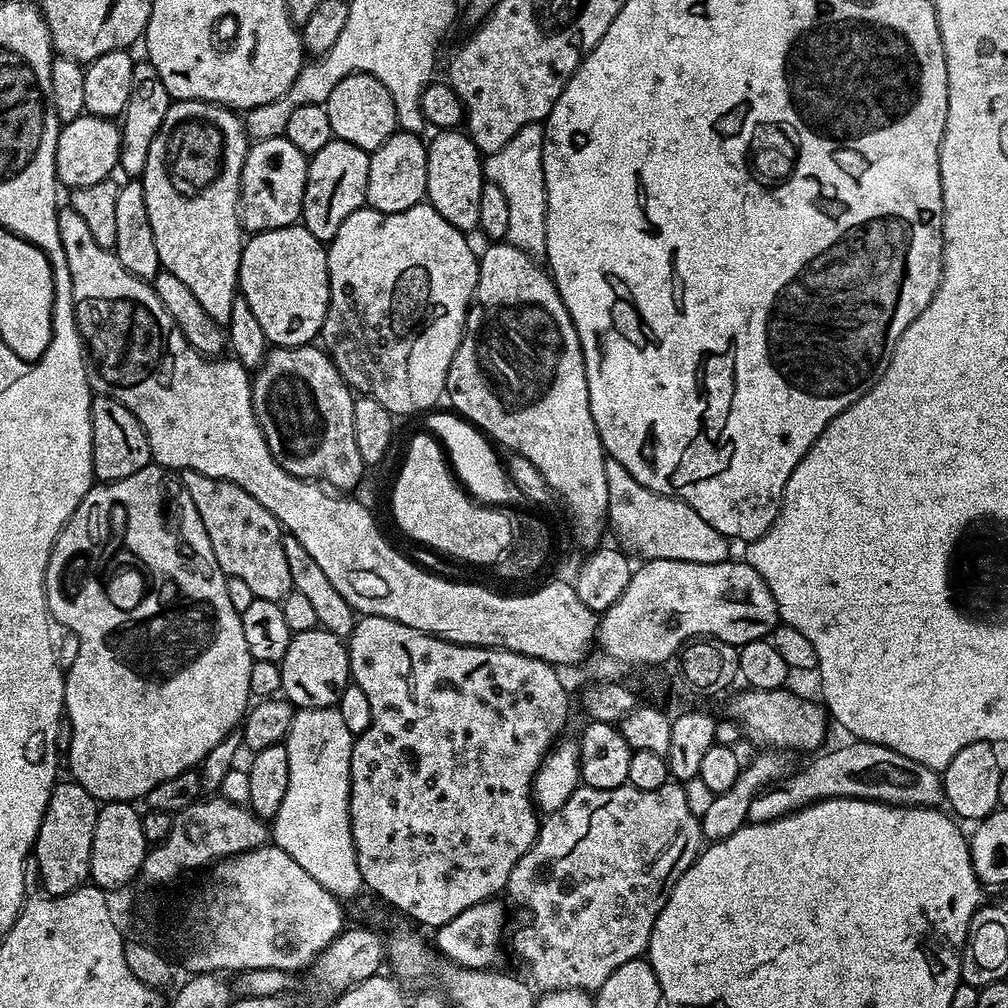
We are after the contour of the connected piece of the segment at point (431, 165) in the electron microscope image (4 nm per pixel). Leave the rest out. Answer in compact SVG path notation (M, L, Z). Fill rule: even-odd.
M440 130L435 135L428 144L427 203L431 204L434 210L438 210L438 214L442 214L442 218L446 218L450 226L465 234L472 234L472 231L475 233L480 227L478 214L481 213L482 186L486 183L482 175L482 154L476 148L475 142L463 131Z

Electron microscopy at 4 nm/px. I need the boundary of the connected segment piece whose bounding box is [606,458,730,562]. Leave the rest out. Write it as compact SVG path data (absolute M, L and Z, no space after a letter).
M606 459L608 524L644 560L720 562L729 559L727 537L714 530L685 500L663 496L638 482L616 460Z

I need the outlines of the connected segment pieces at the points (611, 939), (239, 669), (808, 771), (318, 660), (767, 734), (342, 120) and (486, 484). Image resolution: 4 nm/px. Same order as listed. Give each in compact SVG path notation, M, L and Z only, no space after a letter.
M669 782L663 784L658 790L638 790L626 783L620 788L590 788L581 786L566 798L566 802L557 812L549 812L543 817L540 831L536 834L536 841L518 858L514 870L510 870L510 878L506 889L507 903L516 907L516 929L510 932L510 948L516 951L516 956L528 967L532 975L531 983L544 992L557 992L571 988L595 990L623 966L625 962L639 960L647 953L650 934L654 930L654 922L658 914L662 914L662 906L672 893L672 887L682 878L682 874L689 868L702 851L702 837L700 835L700 818L690 810L690 802L686 802L684 784Z
M149 462L142 470L138 470L138 474L130 474L130 478L97 483L85 494L82 502L74 510L74 514L64 523L64 528L58 534L58 538L52 547L50 562L46 566L44 589L46 590L51 619L57 625L60 623L62 627L69 628L76 635L76 657L73 658L72 665L69 668L67 665L64 677L64 711L66 719L72 723L72 745L68 753L66 753L66 760L68 760L69 766L72 767L72 772L70 772L71 779L81 784L97 802L107 802L109 800L136 802L139 801L139 796L140 799L147 797L148 792L154 790L154 786L158 786L158 782L162 782L166 778L174 778L174 774L182 774L203 764L206 754L210 754L210 750L214 750L214 746L218 746L218 742L222 742L222 738L226 738L226 734L237 731L238 725L243 721L250 707L250 697L252 696L250 674L253 659L250 654L250 646L246 646L246 634L242 634L241 612L234 610L234 605L230 603L230 594L226 594L227 585L228 577L224 575L224 572L218 566L218 558L214 558L214 550L210 546L210 538L206 534L206 526L202 526L202 518L198 518L198 510L194 510L194 502L190 502L190 494L186 494L184 483L180 481L179 475L175 471L161 468L155 462Z
M856 740L854 744L842 749L821 751L809 760L812 761L801 772L794 776L785 775L779 782L769 784L763 792L758 793L754 802L750 802L748 820L751 823L761 824L777 820L808 804L817 804L819 800L877 800L880 804L897 804L903 808L934 808L942 800L941 773L922 766L922 762L914 762L914 758L906 758L906 754L898 754L898 750L890 750L886 746Z
M319 626L314 630L295 633L278 665L283 699L297 709L335 708L342 698L342 690L346 690L350 683L347 643Z
M787 688L766 690L743 690L732 700L731 719L742 726L745 737L748 736L764 750L787 750L789 753L817 751L829 739L830 720L825 709L815 699L798 697Z
M355 72L342 78L342 82L330 90L330 98L324 109L330 118L333 137L350 142L369 154L382 146L382 142L386 142L386 138L390 138L398 128L396 103L390 90L386 90L386 86L382 86L382 82L378 82L378 78L369 72Z
M434 410L425 415L427 426L425 429L440 441L457 479L469 495L489 505L506 506L512 504L508 502L521 501L523 499L521 491L514 486L505 465L501 460L499 462L491 441L475 425L468 423L457 413L440 411Z

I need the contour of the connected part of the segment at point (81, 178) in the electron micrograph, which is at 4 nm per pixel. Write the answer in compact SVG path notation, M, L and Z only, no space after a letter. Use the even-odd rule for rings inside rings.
M87 114L74 118L69 124L61 127L58 134L58 146L54 154L56 163L56 179L65 189L71 190L82 186L94 186L94 182L109 179L117 171L120 163L120 125L115 119Z

